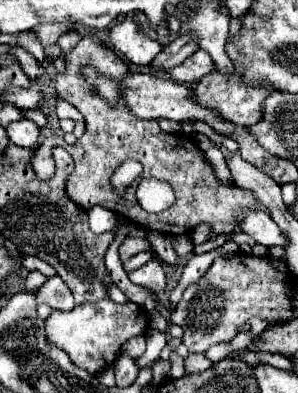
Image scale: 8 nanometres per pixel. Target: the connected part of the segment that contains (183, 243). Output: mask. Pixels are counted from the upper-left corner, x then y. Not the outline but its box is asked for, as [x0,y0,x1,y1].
[173,234,193,258]

